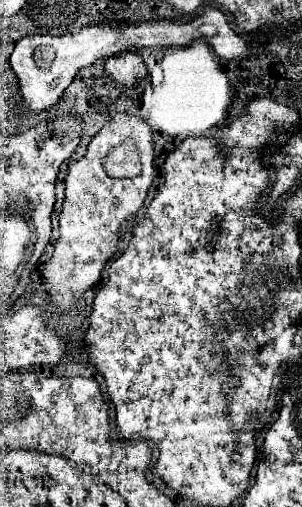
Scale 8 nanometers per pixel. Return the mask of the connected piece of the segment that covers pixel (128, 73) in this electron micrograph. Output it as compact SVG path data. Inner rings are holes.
M120 52L116 56L110 56L104 60L104 66L106 76L122 86L136 86L148 74L144 60L136 52Z

